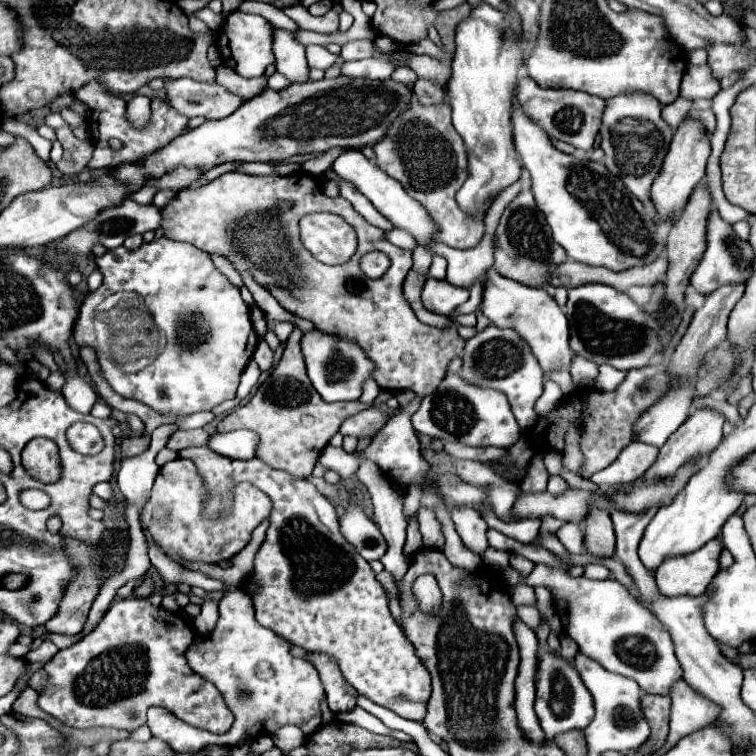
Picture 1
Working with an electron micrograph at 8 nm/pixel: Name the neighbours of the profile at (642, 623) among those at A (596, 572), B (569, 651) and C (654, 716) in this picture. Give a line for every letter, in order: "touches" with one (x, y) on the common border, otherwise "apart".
A: touches (595, 579)
B: touches (572, 639)
C: touches (656, 694)

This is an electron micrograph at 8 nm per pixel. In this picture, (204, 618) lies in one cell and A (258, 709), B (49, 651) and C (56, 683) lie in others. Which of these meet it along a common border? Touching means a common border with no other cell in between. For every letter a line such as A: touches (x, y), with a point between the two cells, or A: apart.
A: touches (216, 622)
B: apart
C: touches (193, 626)

